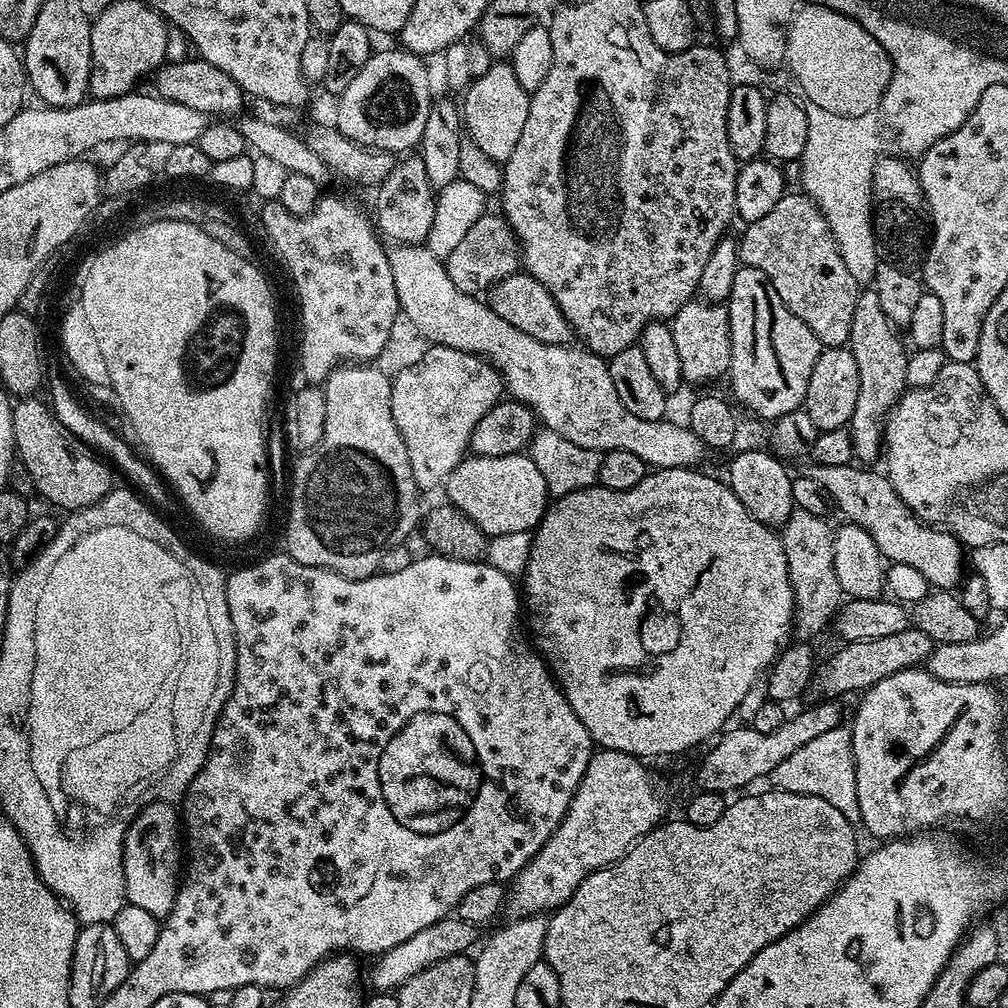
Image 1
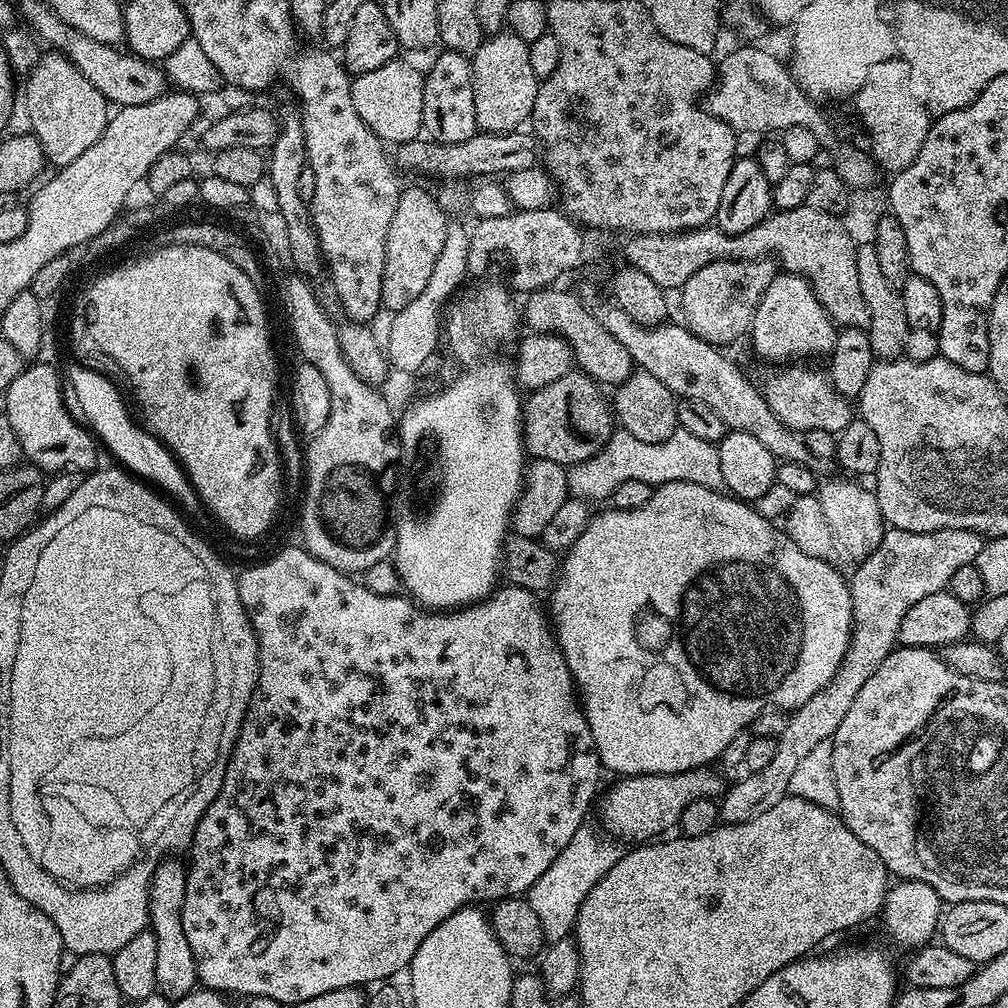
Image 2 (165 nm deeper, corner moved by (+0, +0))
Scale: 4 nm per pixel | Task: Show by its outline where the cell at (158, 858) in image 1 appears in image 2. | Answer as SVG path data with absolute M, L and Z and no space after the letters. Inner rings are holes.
M164 858L160 865L153 867L148 881L148 919L150 931L158 942L158 966L156 967L156 986L160 995L169 1002L181 1000L185 994L197 987L196 963L186 942L186 930L182 930L182 902L188 877L185 865L176 860Z

